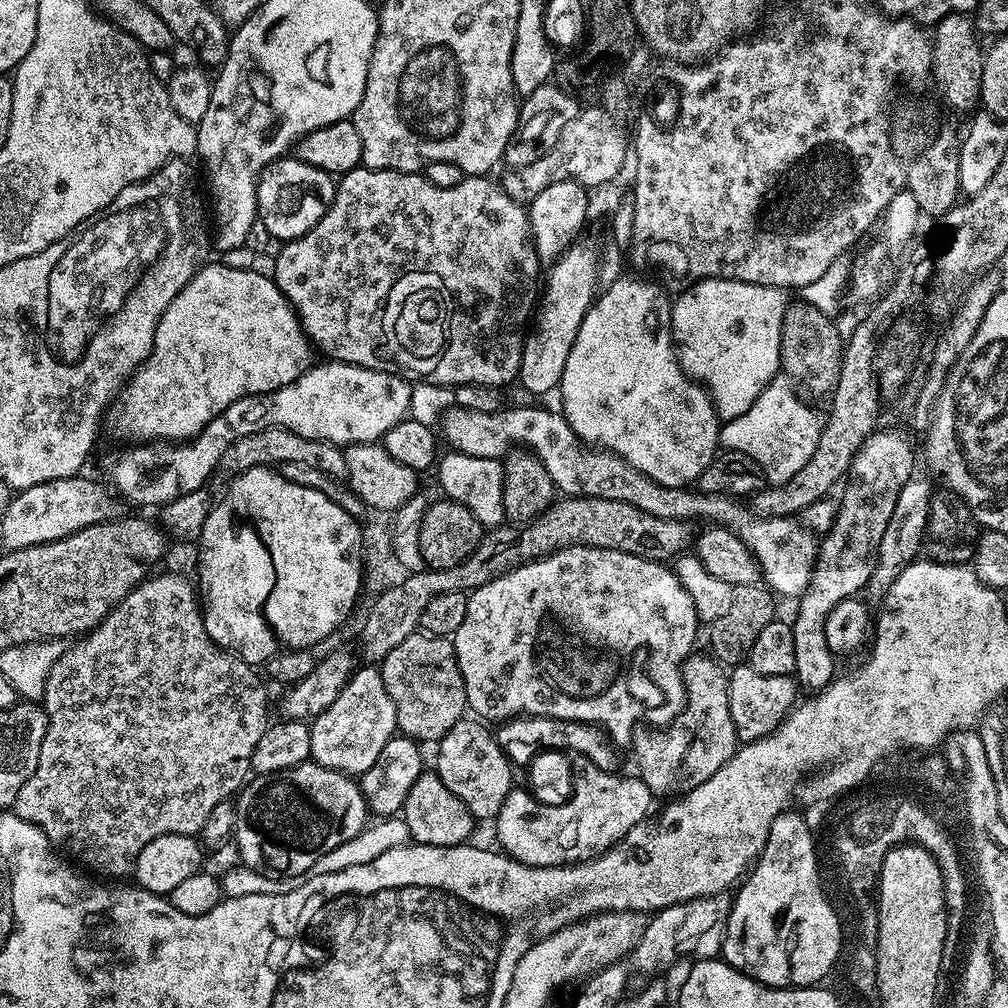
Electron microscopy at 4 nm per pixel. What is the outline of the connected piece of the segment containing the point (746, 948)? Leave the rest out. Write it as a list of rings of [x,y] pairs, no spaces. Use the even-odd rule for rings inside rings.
[[[789,810],[776,819],[774,826],[770,826],[760,859],[735,889],[737,892],[736,896],[734,892],[732,908],[728,911],[728,924],[724,927],[724,963],[767,988],[811,988],[819,985],[823,981],[820,979],[835,966],[840,956],[840,920],[831,902],[824,897],[824,888],[820,885],[822,868],[820,864],[816,865],[816,844],[808,833],[807,822],[800,816],[803,815]]]

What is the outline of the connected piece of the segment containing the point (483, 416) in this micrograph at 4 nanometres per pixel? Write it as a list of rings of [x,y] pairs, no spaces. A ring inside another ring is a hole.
[[[453,406],[448,409],[442,418],[444,424],[444,436],[448,439],[448,448],[452,452],[461,452],[462,455],[472,455],[474,458],[488,458],[500,460],[509,455],[513,450],[524,449],[546,466],[546,474],[550,474],[552,483],[565,497],[585,496],[586,498],[606,498],[626,502],[646,514],[654,514],[654,518],[666,518],[681,522],[693,522],[692,520],[708,520],[709,525],[728,528],[748,548],[763,583],[777,597],[793,596],[799,598],[807,590],[812,580],[812,574],[816,567],[818,553],[818,540],[809,532],[799,519],[786,516],[770,517],[758,516],[751,507],[742,505],[730,496],[715,496],[709,492],[702,492],[695,487],[675,488],[674,486],[662,486],[662,482],[654,482],[642,470],[634,470],[630,462],[626,462],[621,456],[615,456],[612,452],[606,452],[603,448],[589,446],[571,426],[568,420],[559,412],[551,412],[548,408],[508,408],[490,413],[482,413],[478,410]]]

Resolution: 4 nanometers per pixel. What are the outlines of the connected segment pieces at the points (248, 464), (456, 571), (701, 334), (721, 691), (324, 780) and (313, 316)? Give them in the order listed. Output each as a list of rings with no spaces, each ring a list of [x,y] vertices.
[[[276,427],[258,430],[256,434],[248,434],[246,437],[238,438],[226,450],[219,462],[219,467],[225,468],[228,474],[239,474],[251,468],[266,468],[286,462],[309,465],[311,469],[320,470],[322,474],[332,480],[344,482],[348,479],[343,447],[329,444],[326,441],[316,441],[314,438],[304,438],[301,434]]]
[[[484,538],[480,545],[465,560],[450,569],[428,568],[422,572],[414,572],[405,578],[400,586],[380,593],[372,601],[372,609],[368,612],[368,617],[363,617],[358,631],[360,638],[360,656],[365,665],[379,665],[402,642],[406,637],[413,635],[417,631],[420,623],[422,610],[426,610],[426,602],[438,594],[450,594],[451,592],[469,593],[475,588],[486,586],[486,582],[494,582],[502,573],[507,572],[510,567],[508,556],[500,552],[500,544],[496,540]]]
[[[698,280],[695,281],[680,297],[675,297],[672,306],[672,342],[676,350],[676,358],[680,362],[680,369],[691,376],[693,380],[704,385],[708,390],[708,395],[712,397],[712,404],[716,408],[716,415],[721,421],[727,422],[738,418],[738,414],[746,414],[750,406],[758,398],[758,394],[768,385],[768,383],[781,371],[780,367],[780,335],[782,334],[782,322],[790,303],[789,293],[783,288],[767,288],[757,284],[747,284],[737,280]]]
[[[693,654],[684,661],[682,671],[684,711],[679,712],[659,734],[652,734],[656,736],[649,740],[637,739],[634,744],[636,764],[640,767],[638,779],[656,798],[679,798],[694,790],[694,786],[702,786],[702,782],[710,779],[736,753],[738,747],[730,718],[725,669],[711,655]]]
[[[305,762],[281,772],[256,774],[245,783],[234,800],[236,831],[234,845],[240,851],[239,863],[266,876],[292,876],[309,870],[322,854],[330,854],[334,846],[350,842],[369,823],[368,804],[353,777],[324,768],[315,762]]]
[[[388,168],[354,169],[339,177],[336,193],[326,214],[306,234],[289,240],[276,256],[274,279],[284,297],[292,303],[305,334],[317,349],[325,352],[329,361],[356,364],[358,367],[375,368],[387,372],[395,364],[401,373],[417,376],[417,381],[441,386],[491,385],[503,386],[517,379],[522,362],[526,325],[538,300],[538,281],[542,276],[542,261],[532,241],[532,227],[525,205],[507,196],[496,184],[484,176],[468,176],[449,189],[436,186],[424,174],[392,172]]]

